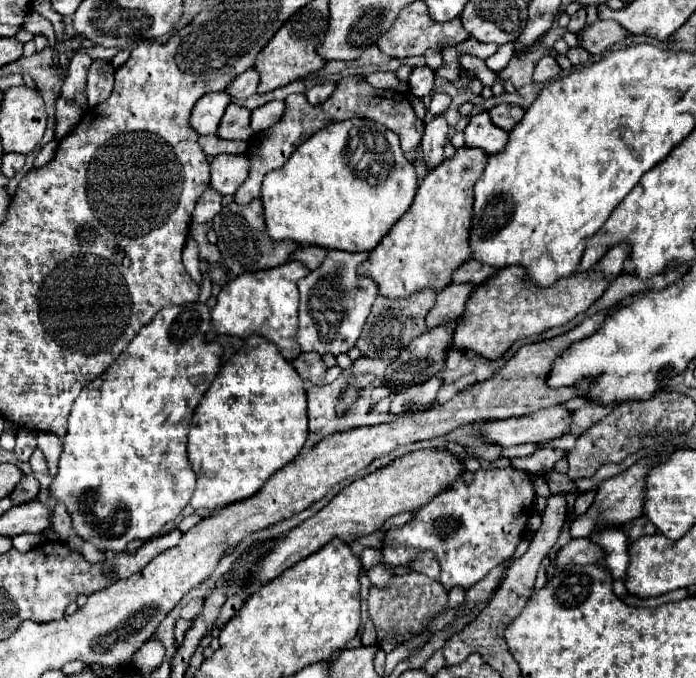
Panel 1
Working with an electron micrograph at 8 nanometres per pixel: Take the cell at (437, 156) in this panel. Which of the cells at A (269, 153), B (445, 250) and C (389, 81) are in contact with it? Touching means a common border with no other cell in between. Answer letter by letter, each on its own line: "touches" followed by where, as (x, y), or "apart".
A: touches (422, 135)
B: touches (437, 165)
C: apart

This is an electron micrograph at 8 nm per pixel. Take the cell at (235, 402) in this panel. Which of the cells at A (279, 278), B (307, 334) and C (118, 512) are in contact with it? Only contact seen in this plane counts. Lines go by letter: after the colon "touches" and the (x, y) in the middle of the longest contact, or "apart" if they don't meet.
A: touches (271, 342)
B: apart
C: touches (188, 432)

